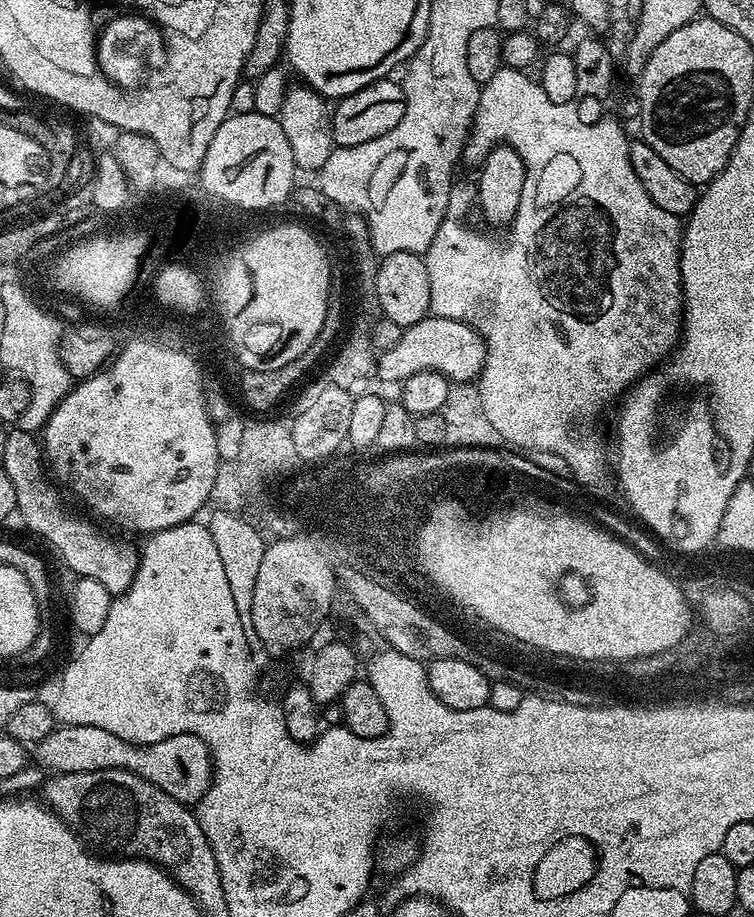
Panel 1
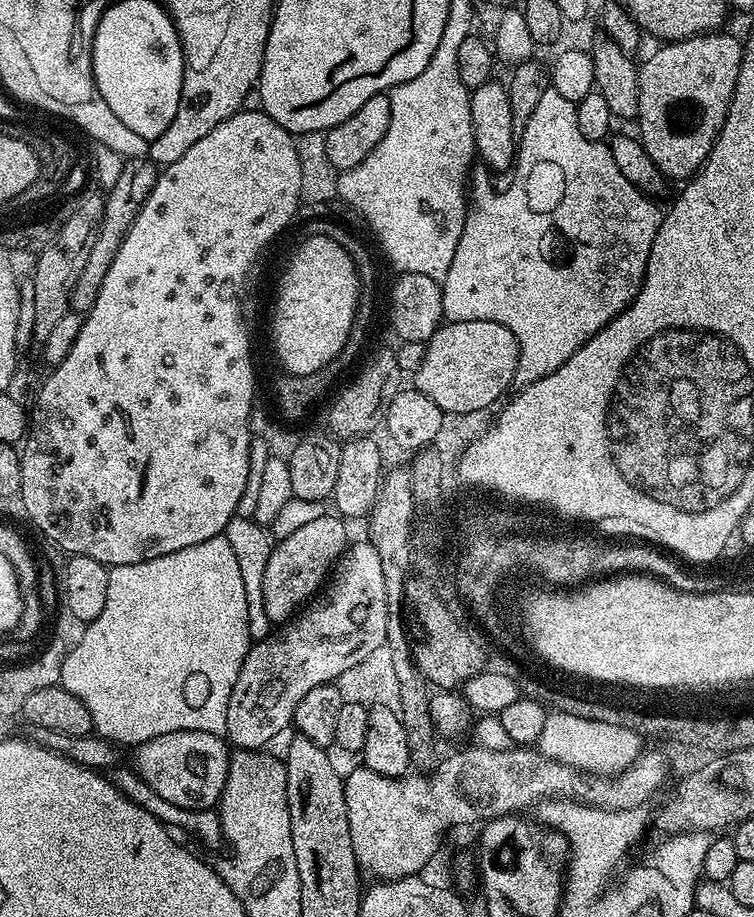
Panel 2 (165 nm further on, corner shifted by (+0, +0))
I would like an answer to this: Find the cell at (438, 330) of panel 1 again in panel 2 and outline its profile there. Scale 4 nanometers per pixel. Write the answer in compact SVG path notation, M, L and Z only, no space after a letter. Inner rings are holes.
M445 322L425 343L422 366L414 373L414 388L430 398L443 413L483 412L508 387L513 387L516 371L520 369L519 357L518 338L502 322Z

